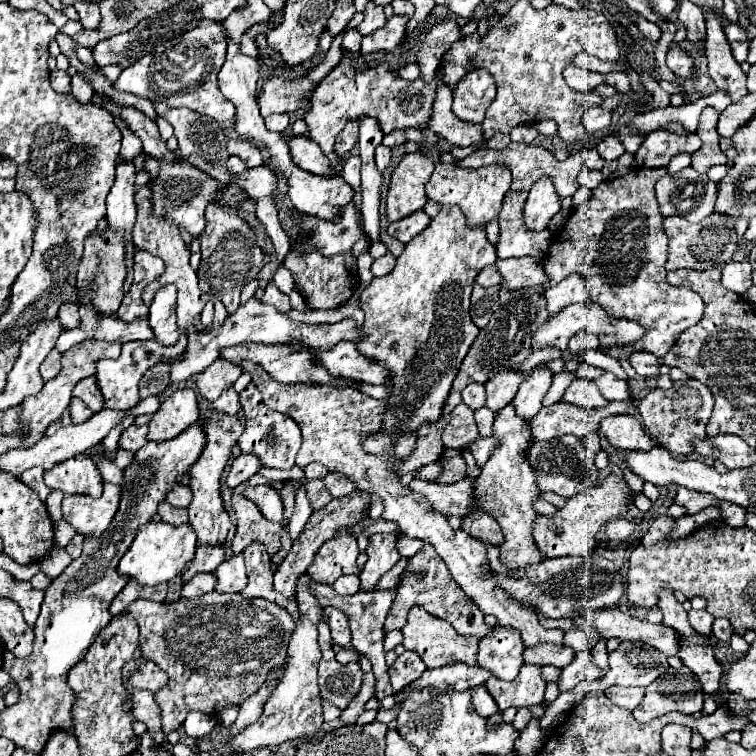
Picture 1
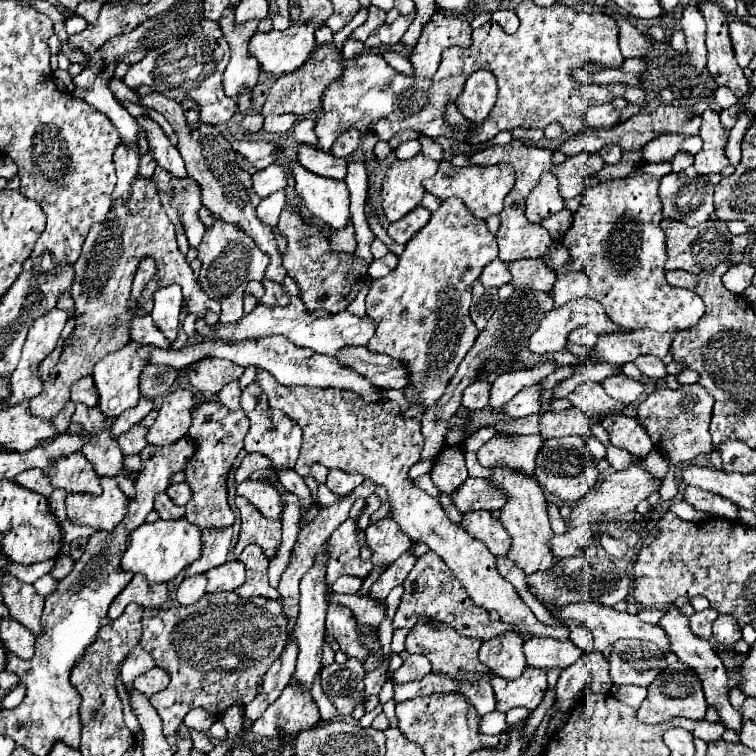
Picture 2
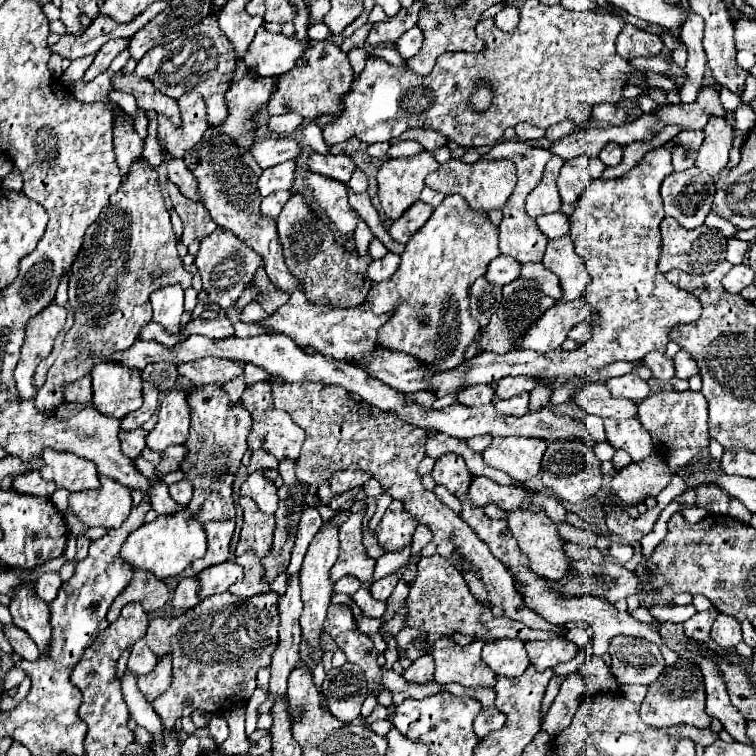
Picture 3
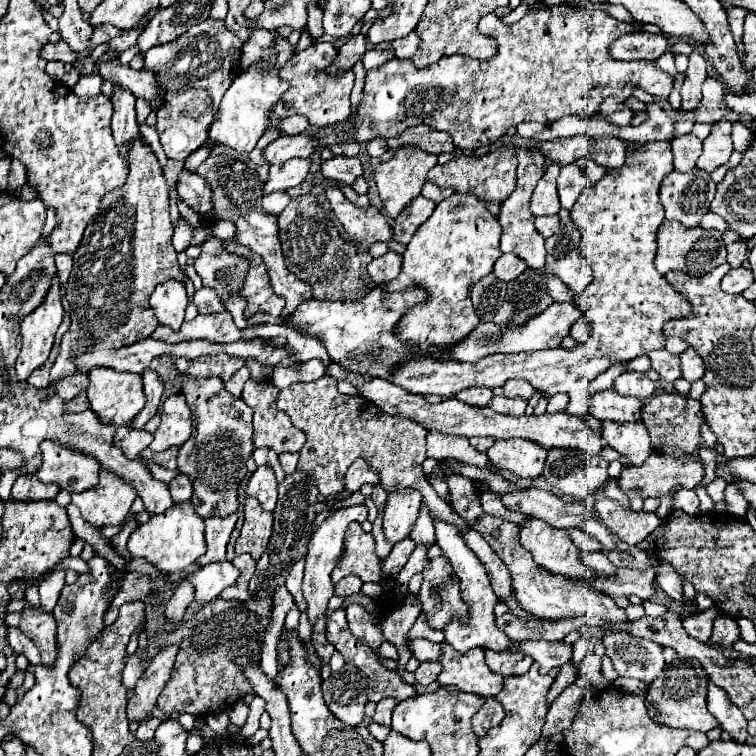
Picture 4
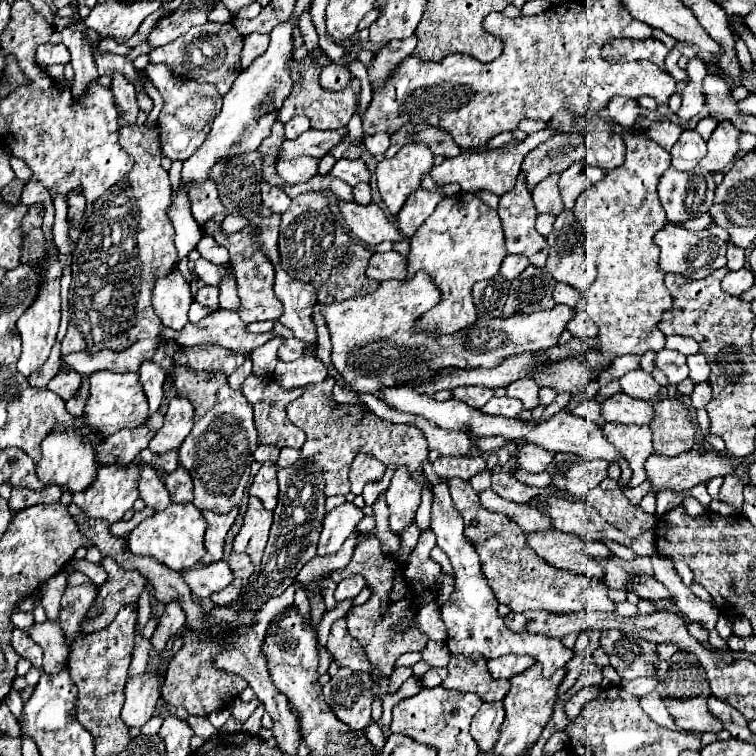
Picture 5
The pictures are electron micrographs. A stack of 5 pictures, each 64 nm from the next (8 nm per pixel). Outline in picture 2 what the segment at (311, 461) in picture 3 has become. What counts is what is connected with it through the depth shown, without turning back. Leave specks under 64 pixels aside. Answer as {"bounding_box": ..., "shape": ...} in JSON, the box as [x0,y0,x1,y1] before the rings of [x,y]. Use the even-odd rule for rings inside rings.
{"bounding_box":[255,368,568,640],"shape":[[[258,368],[255,382],[268,396],[270,408],[286,412],[304,430],[300,458],[294,466],[300,476],[310,476],[310,466],[322,464],[326,468],[364,474],[378,486],[386,486],[388,502],[396,522],[402,524],[404,532],[408,532],[414,542],[428,544],[430,550],[448,564],[476,604],[488,612],[500,612],[502,622],[516,624],[522,632],[530,632],[530,636],[552,636],[556,640],[568,638],[568,626],[546,626],[532,614],[532,610],[516,594],[514,586],[498,572],[496,558],[488,552],[488,548],[470,536],[460,524],[452,524],[438,498],[428,496],[408,476],[408,470],[420,460],[424,436],[420,422],[404,420],[396,402],[390,400],[384,404],[368,404],[354,392],[338,388],[282,386],[262,368]]]}

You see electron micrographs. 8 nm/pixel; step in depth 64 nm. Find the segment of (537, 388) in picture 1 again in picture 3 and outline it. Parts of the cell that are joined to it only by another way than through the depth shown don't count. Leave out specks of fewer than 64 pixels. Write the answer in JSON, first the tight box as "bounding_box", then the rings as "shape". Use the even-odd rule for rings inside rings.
{"bounding_box":[494,394,530,416],"shape":[[[530,394],[516,396],[510,400],[494,400],[494,408],[498,408],[498,412],[506,416],[524,416],[528,414],[528,396]]]}

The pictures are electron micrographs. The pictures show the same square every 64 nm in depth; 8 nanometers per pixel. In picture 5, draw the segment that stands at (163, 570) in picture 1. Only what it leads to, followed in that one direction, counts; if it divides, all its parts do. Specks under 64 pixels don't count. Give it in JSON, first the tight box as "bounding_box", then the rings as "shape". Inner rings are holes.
{"bounding_box":[128,502,206,572],"shape":[[[172,502],[166,510],[160,510],[154,516],[146,518],[128,534],[128,548],[130,552],[138,556],[154,556],[168,568],[182,572],[182,570],[196,566],[202,560],[206,552],[204,530],[206,530],[206,520],[192,502],[186,502],[186,504]]]}

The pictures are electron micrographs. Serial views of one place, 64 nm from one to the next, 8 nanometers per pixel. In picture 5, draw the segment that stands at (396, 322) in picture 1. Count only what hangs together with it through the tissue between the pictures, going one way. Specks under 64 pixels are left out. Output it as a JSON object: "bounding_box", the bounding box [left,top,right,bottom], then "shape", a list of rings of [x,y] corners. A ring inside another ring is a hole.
{"bounding_box":[408,192,508,334],"shape":[[[470,192],[444,198],[410,238],[408,276],[416,270],[428,272],[430,276],[434,276],[436,286],[444,296],[444,300],[440,300],[440,304],[432,308],[432,312],[424,314],[424,320],[420,320],[416,328],[426,334],[452,334],[472,326],[476,322],[472,286],[478,280],[488,280],[496,276],[506,254],[508,252],[504,232],[496,210],[488,208],[480,198]]]}

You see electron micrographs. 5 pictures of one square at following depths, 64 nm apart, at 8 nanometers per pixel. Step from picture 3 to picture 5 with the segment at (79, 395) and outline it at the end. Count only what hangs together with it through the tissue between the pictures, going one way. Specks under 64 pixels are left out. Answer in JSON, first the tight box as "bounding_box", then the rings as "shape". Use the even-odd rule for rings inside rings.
{"bounding_box":[46,370,82,400],"shape":[[[62,370],[48,382],[46,388],[56,392],[62,400],[70,400],[76,394],[76,390],[80,388],[80,382],[82,382],[82,376],[78,372]]]}

